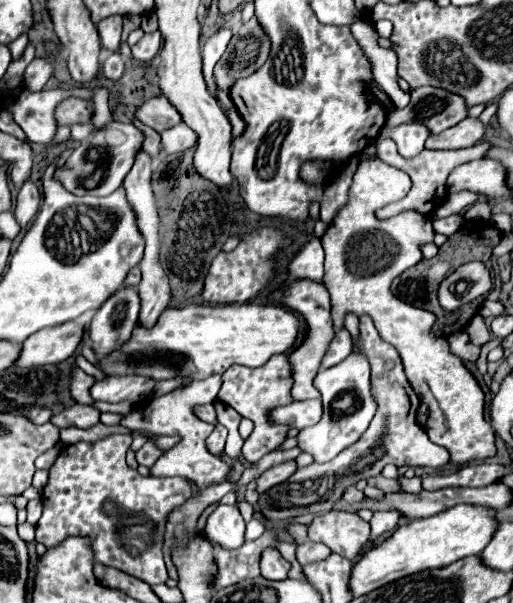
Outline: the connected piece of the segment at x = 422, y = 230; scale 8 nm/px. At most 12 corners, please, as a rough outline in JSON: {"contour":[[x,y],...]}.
{"contour":[[364,149],[320,239],[332,323],[370,315],[452,463],[492,457],[484,393],[436,317],[390,291],[434,239],[410,189]]}

